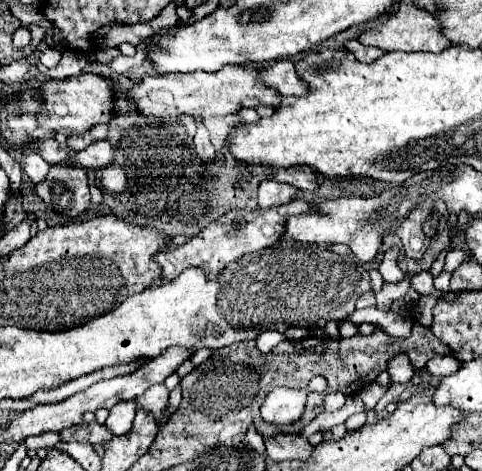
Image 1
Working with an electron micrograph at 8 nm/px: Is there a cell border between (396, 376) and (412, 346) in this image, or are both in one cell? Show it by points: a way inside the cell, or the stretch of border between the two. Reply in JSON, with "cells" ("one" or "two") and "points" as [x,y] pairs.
{"cells":"two","points":[[398,353],[406,354],[410,358],[410,363],[413,365],[414,368]]}

